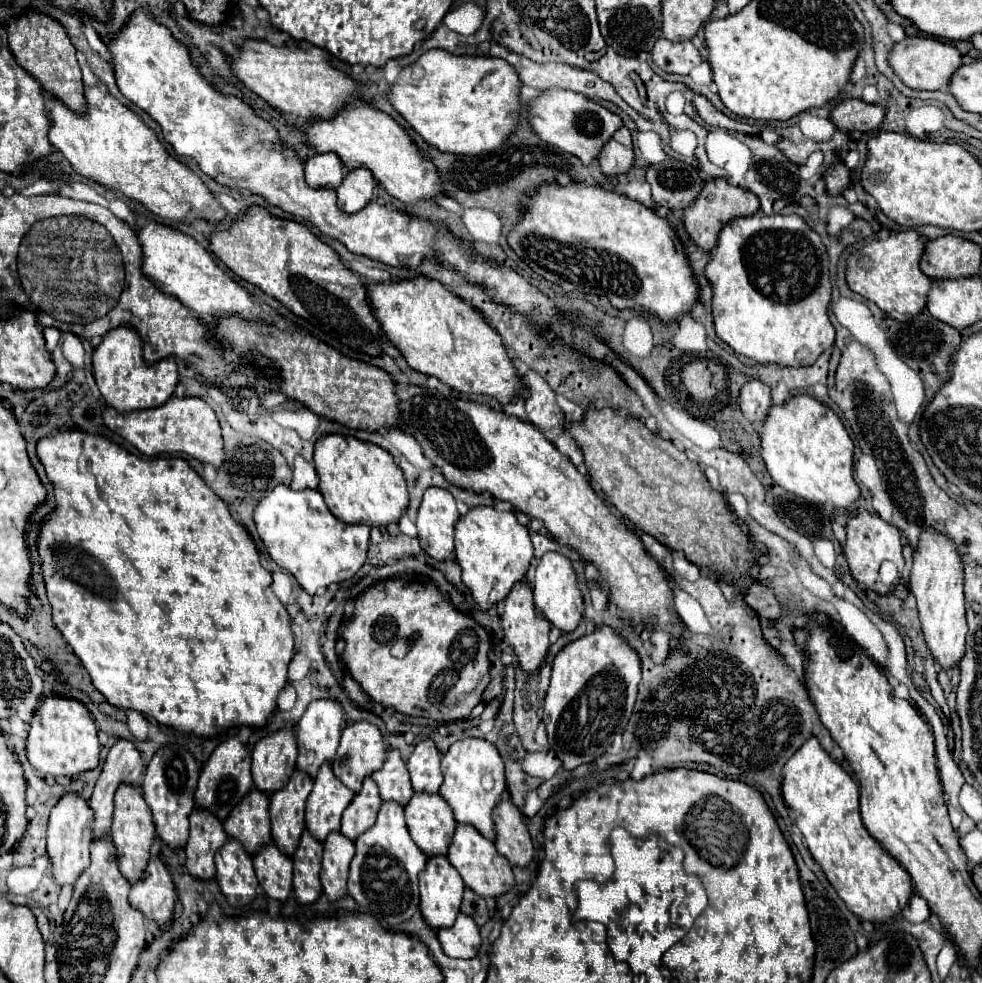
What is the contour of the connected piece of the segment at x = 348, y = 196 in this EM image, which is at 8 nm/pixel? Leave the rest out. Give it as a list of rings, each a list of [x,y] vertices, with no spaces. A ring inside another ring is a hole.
[[[353,169],[337,187],[337,205],[347,213],[355,213],[375,197],[375,187],[377,181],[371,171]]]

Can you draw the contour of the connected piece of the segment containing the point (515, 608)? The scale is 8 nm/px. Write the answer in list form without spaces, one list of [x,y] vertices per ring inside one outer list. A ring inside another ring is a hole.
[[[527,579],[519,581],[519,585],[515,585],[509,595],[505,597],[505,607],[503,607],[503,613],[501,613],[501,625],[503,625],[503,631],[505,631],[505,637],[509,639],[509,643],[513,645],[517,657],[519,657],[519,665],[533,673],[541,667],[545,655],[547,655],[547,649],[549,649],[549,629],[551,629],[551,623],[545,621],[543,615],[537,613],[537,605],[533,601],[533,589],[529,585]]]

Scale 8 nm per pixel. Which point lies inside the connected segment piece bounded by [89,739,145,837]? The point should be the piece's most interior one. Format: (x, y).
(124, 763)

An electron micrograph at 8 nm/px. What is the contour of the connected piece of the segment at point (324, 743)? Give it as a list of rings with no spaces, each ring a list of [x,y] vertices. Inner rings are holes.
[[[317,699],[311,701],[309,707],[305,709],[301,721],[297,723],[297,741],[299,741],[299,757],[297,757],[297,767],[307,771],[311,777],[317,775],[317,769],[325,761],[333,761],[337,747],[339,747],[339,737],[341,737],[341,727],[345,723],[345,713],[343,705],[337,699]]]

